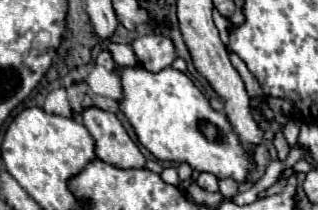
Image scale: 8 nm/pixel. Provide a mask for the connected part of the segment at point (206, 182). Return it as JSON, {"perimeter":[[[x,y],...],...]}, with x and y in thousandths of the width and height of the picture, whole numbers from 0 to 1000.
{"perimeter":[[[629,824],[616,871],[623,871],[635,900],[660,910],[660,919],[679,919],[679,910],[686,910],[686,852],[679,852],[673,833],[660,833],[660,824]]]}

